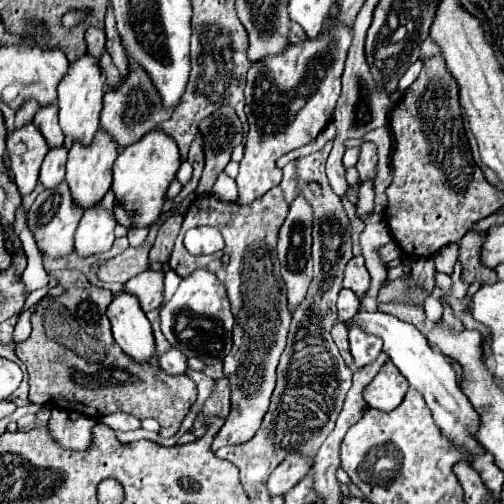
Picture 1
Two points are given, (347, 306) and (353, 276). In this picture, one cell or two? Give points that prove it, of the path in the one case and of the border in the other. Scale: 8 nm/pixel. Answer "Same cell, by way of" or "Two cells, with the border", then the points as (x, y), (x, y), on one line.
Two cells, with the border (343, 288), (350, 289), (351, 292), (354, 292), (359, 297), (359, 300), (361, 302)

